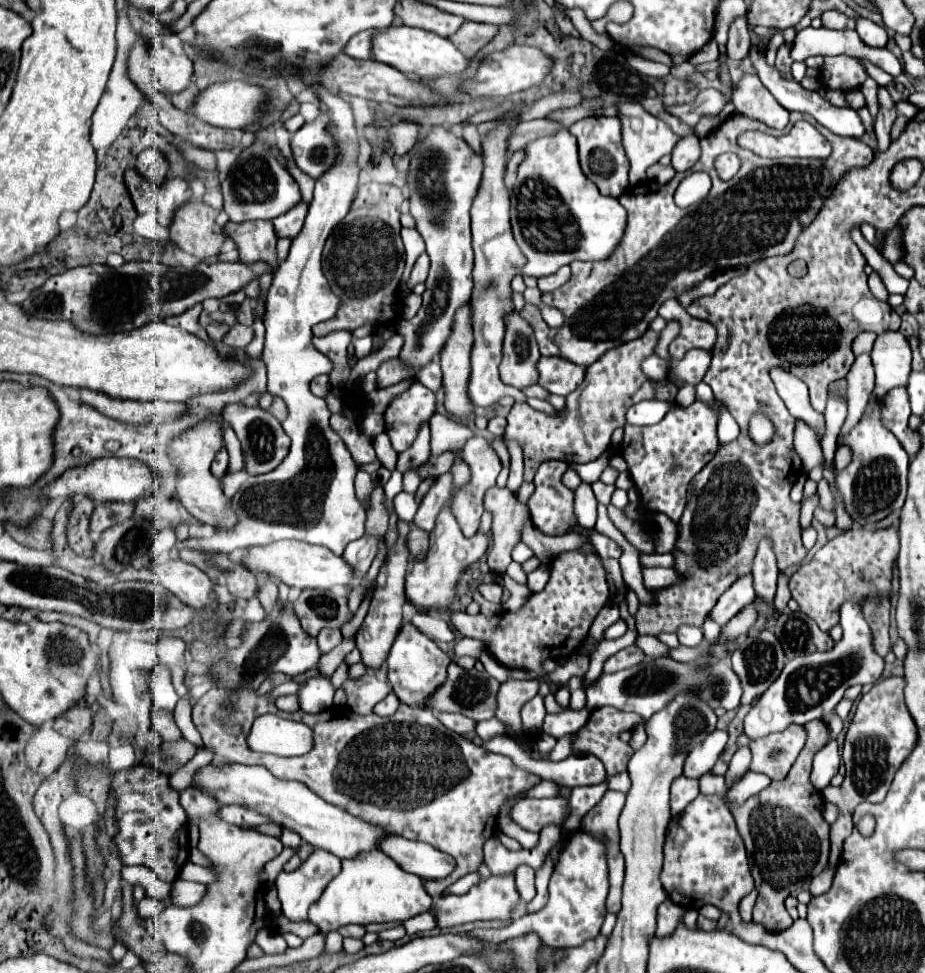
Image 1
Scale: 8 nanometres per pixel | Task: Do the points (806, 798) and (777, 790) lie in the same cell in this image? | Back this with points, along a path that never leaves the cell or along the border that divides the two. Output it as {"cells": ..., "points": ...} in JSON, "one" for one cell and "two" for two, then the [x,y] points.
{"cells":"one","points":[[792,799]]}

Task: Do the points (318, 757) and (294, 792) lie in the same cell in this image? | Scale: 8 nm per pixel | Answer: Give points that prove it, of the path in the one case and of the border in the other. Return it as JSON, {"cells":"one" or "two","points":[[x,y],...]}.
{"cells":"two","points":[[264,767],[279,780],[303,783],[308,789],[311,789],[316,795],[324,799],[324,801],[334,805]]}

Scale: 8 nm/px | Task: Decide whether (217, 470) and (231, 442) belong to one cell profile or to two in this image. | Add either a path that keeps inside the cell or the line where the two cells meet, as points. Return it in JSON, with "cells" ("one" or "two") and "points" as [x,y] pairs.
{"cells":"two","points":[[224,445],[226,446],[229,455],[229,466],[228,471],[226,473]]}

